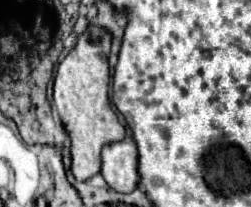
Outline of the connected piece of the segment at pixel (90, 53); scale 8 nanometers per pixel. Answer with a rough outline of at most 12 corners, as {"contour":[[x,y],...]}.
{"contour":[[87,26],[59,64],[53,102],[71,172],[101,170],[125,128],[109,102],[111,34]]}

